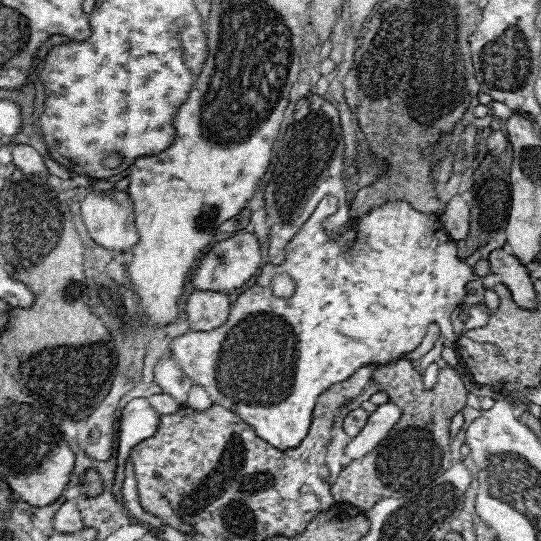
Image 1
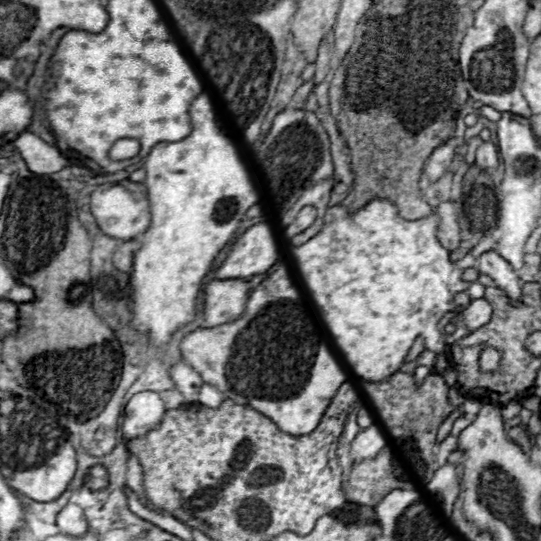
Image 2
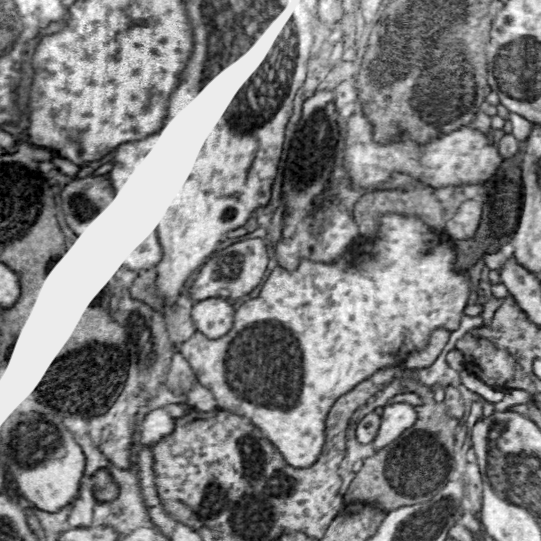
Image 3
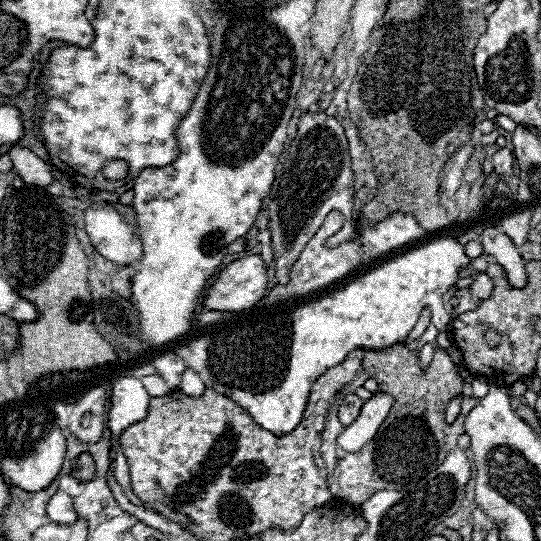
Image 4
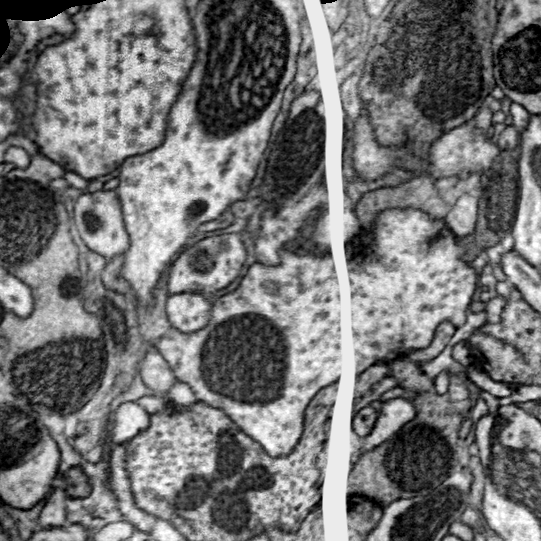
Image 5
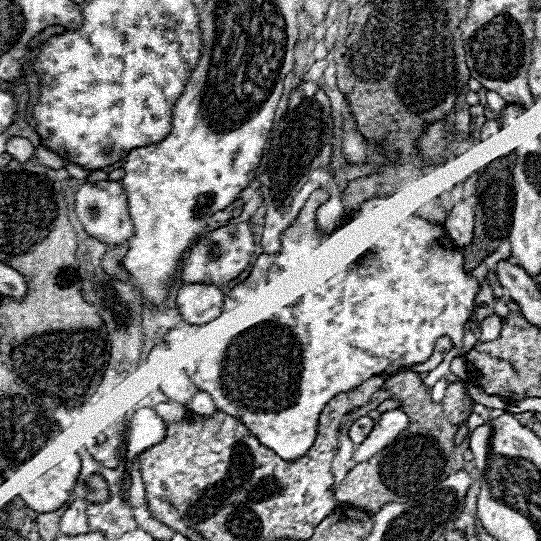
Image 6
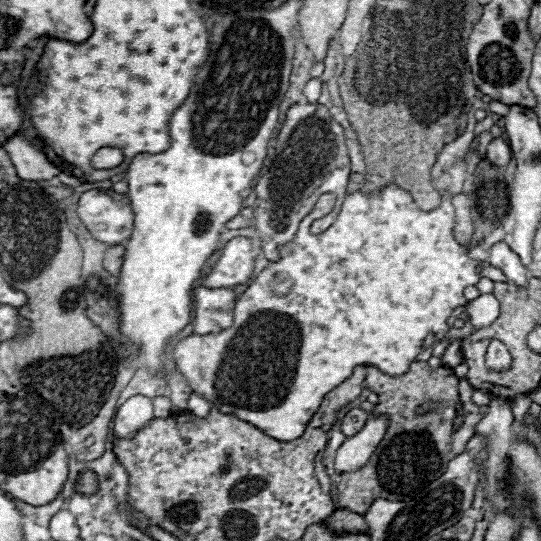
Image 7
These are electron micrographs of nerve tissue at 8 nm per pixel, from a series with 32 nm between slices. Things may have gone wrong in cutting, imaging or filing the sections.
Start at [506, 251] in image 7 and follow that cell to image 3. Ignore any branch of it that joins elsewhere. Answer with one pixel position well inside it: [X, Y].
[524, 287]

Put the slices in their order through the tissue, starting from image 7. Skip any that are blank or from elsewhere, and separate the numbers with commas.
7, 2, 4, 1, 6, 5, 3

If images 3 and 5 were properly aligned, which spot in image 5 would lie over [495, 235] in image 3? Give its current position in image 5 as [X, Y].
[493, 228]

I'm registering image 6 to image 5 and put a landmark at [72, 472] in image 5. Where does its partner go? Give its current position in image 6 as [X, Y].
[94, 477]

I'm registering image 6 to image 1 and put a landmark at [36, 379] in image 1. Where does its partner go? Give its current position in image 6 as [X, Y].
[28, 367]

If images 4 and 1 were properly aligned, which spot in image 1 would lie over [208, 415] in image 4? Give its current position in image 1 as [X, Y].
[214, 430]

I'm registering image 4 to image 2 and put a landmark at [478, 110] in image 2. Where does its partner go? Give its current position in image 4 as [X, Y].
[493, 118]

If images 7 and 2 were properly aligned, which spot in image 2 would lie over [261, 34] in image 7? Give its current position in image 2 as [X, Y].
[248, 42]

